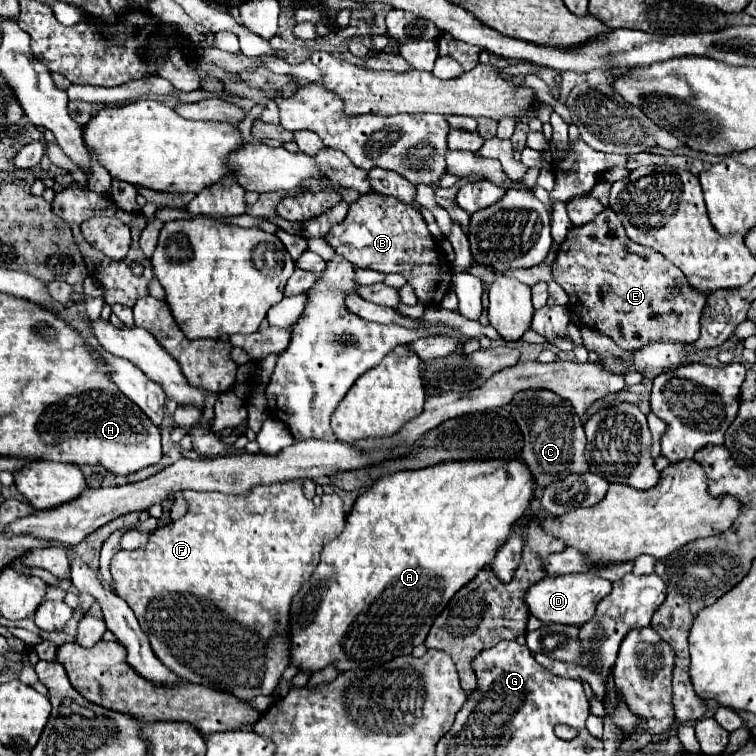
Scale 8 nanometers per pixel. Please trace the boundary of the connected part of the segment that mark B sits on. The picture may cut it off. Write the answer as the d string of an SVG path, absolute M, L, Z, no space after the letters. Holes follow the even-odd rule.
M376 193L360 195L358 201L350 203L346 219L334 225L324 239L354 267L404 275L408 285L414 287L418 303L424 303L426 307L438 307L450 289L448 261L444 259L444 255L440 257L436 241L430 235L420 211L394 197ZM444 277L446 291L442 291Z

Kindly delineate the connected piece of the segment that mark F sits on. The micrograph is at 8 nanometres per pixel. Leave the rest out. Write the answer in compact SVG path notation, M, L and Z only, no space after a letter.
M284 481L284 483L274 483L274 485L258 485L250 495L246 497L236 497L236 495L222 495L222 493L200 493L200 491L184 491L184 497L190 505L188 513L172 523L166 523L158 529L154 529L148 537L146 547L134 549L134 551L118 551L112 561L110 561L110 573L114 579L114 589L118 595L130 605L134 611L142 631L148 635L150 645L154 655L176 675L188 679L190 683L206 685L218 691L226 691L236 695L238 699L254 699L258 695L272 695L274 689L278 687L278 681L286 667L290 665L290 603L292 597L300 591L302 583L312 575L316 565L320 563L320 551L322 547L336 539L344 525L346 525L346 515L342 511L342 499L338 495L328 495L326 503L316 507L312 501L308 501L302 493L302 481Z

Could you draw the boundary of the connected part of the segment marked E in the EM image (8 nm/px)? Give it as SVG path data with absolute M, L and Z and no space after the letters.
M604 209L588 225L570 229L566 241L558 249L552 273L554 281L568 293L568 309L574 317L580 319L582 325L610 337L622 349L640 349L654 341L694 343L700 335L700 317L706 305L706 295L698 295L698 291L688 287L682 271L666 261L664 255L626 239L624 227L612 209Z

